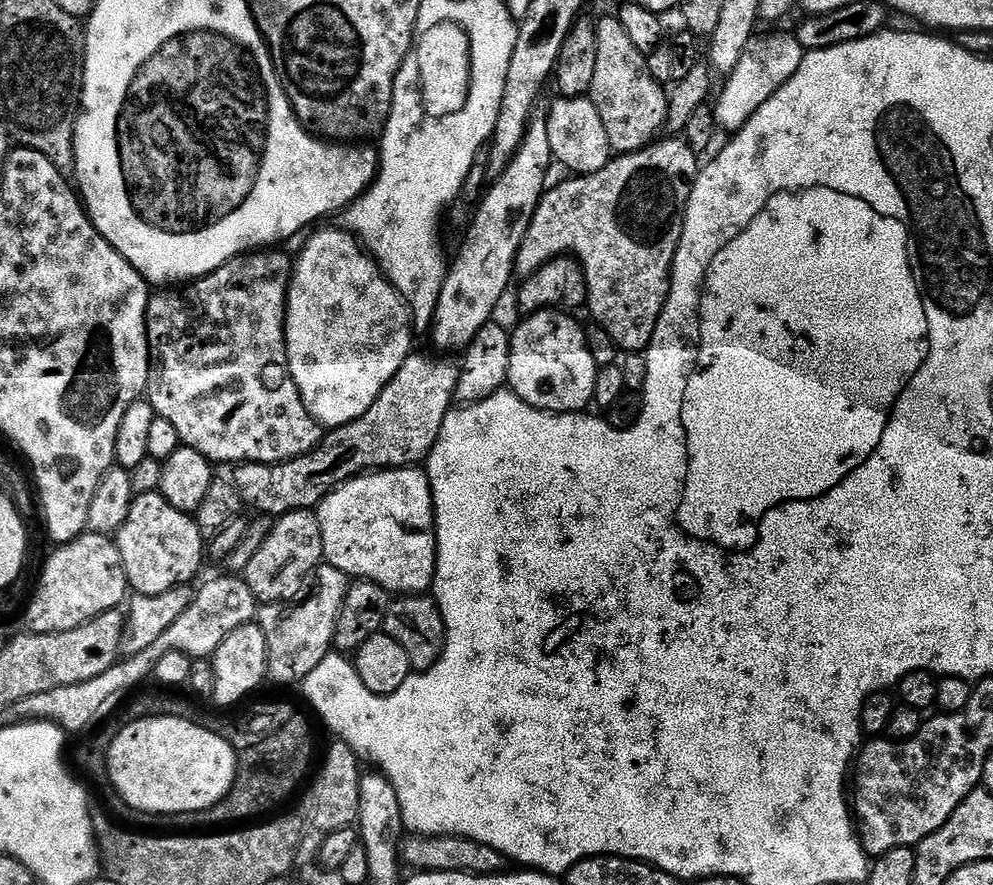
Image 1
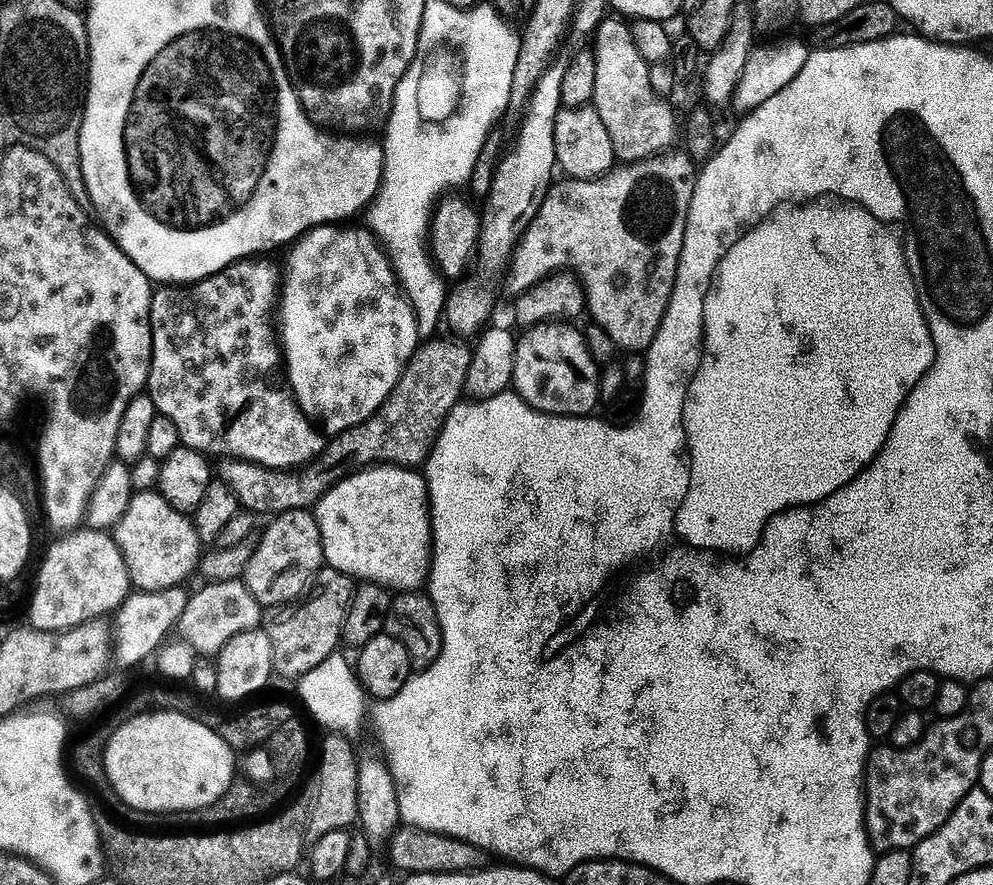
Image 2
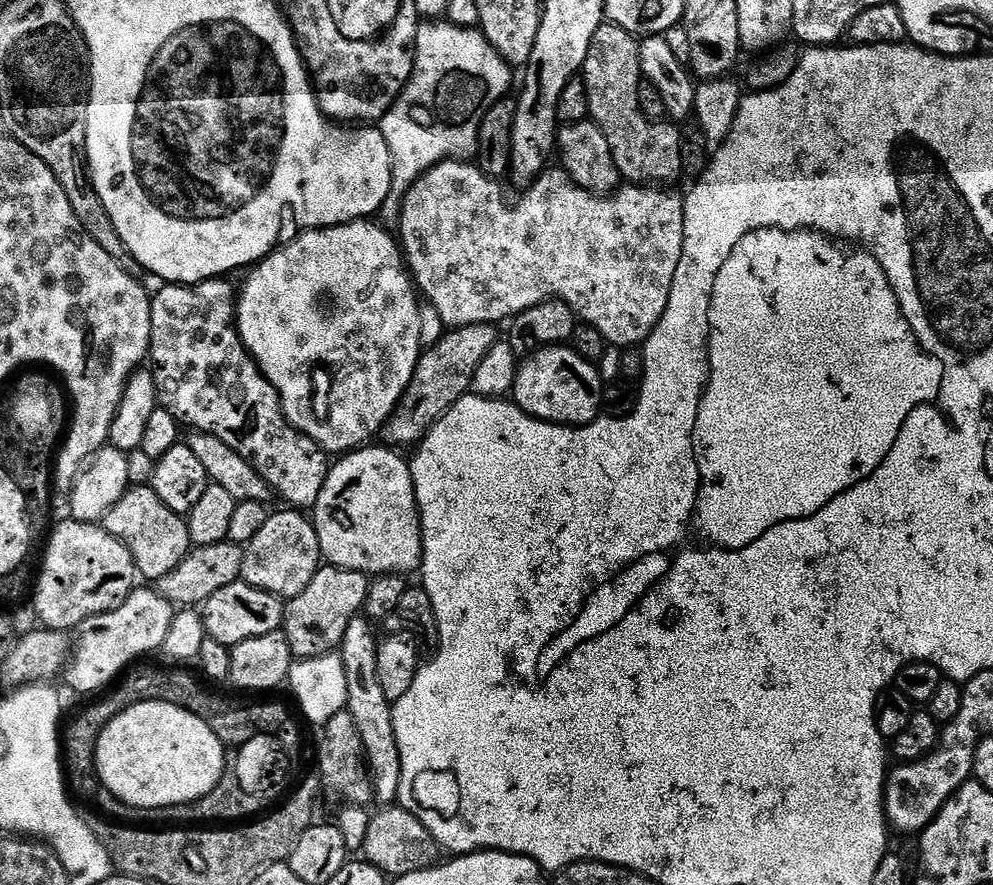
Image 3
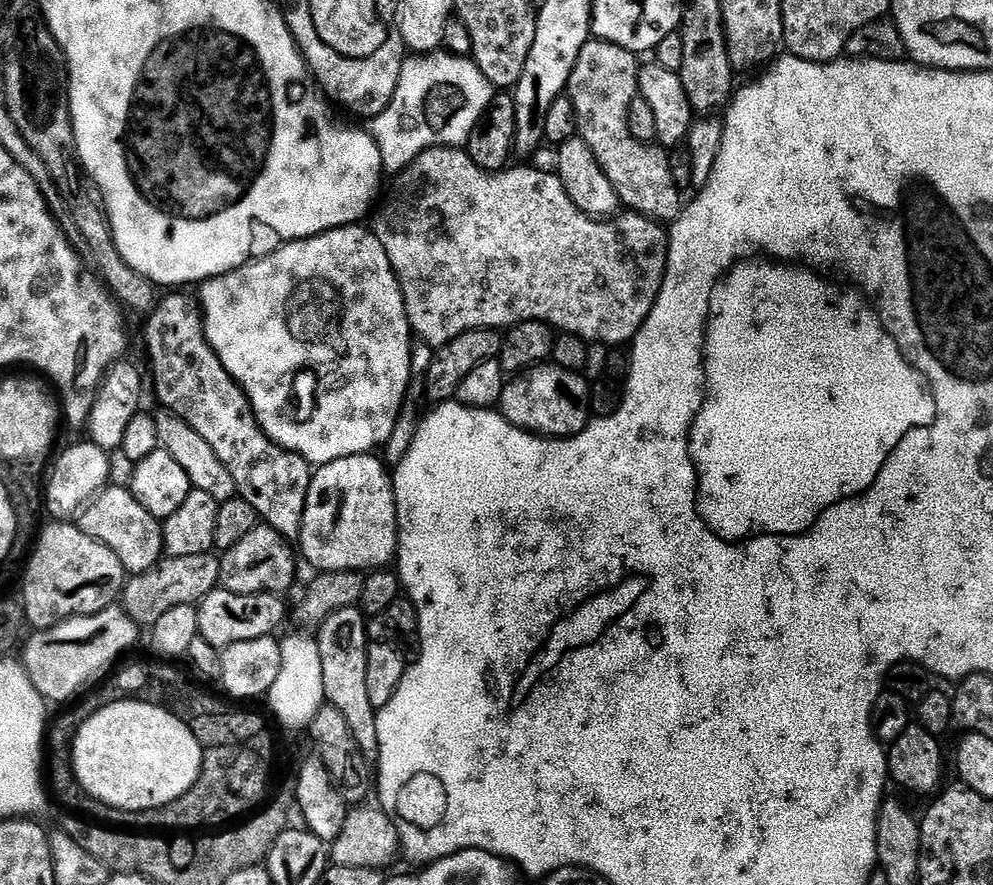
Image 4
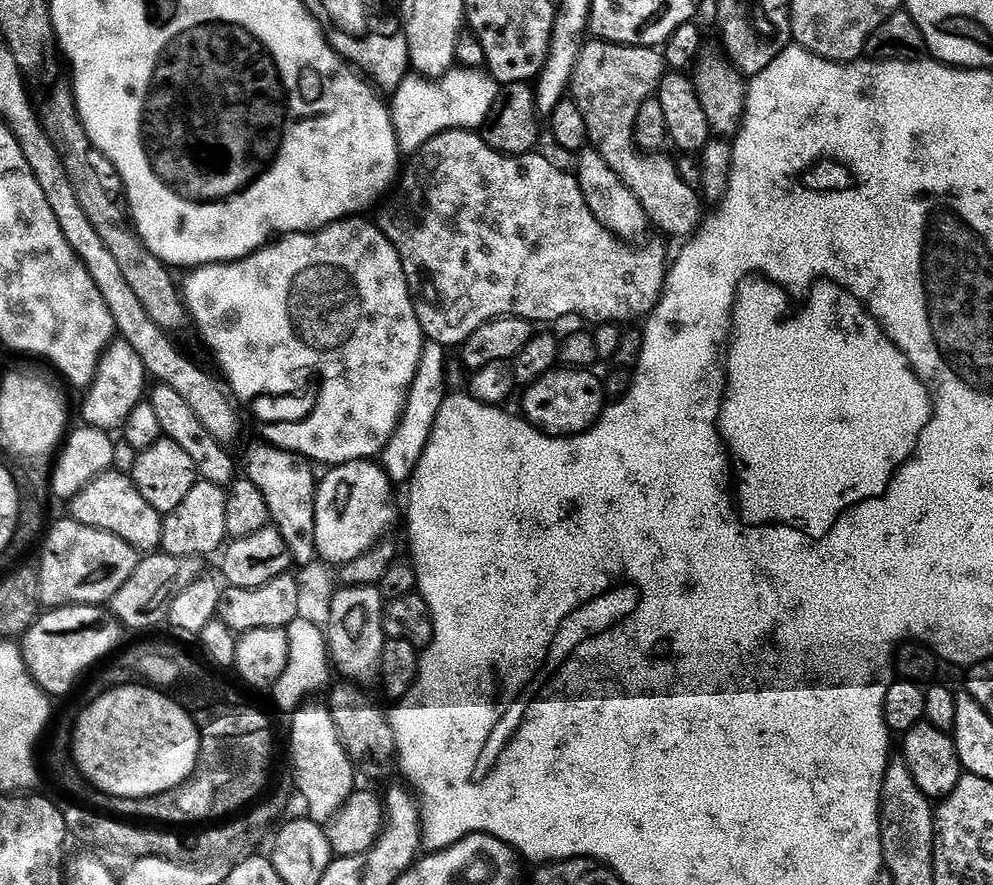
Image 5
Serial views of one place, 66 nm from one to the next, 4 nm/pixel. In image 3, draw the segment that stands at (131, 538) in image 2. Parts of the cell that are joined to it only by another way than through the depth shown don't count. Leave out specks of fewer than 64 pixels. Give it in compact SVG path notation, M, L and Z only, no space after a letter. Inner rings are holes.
M150 486L129 487L127 494L104 516L102 527L114 538L118 538L130 550L136 563L136 571L148 582L159 582L174 566L178 566L188 557L193 547L188 533L188 522L174 510L170 510L158 498Z

